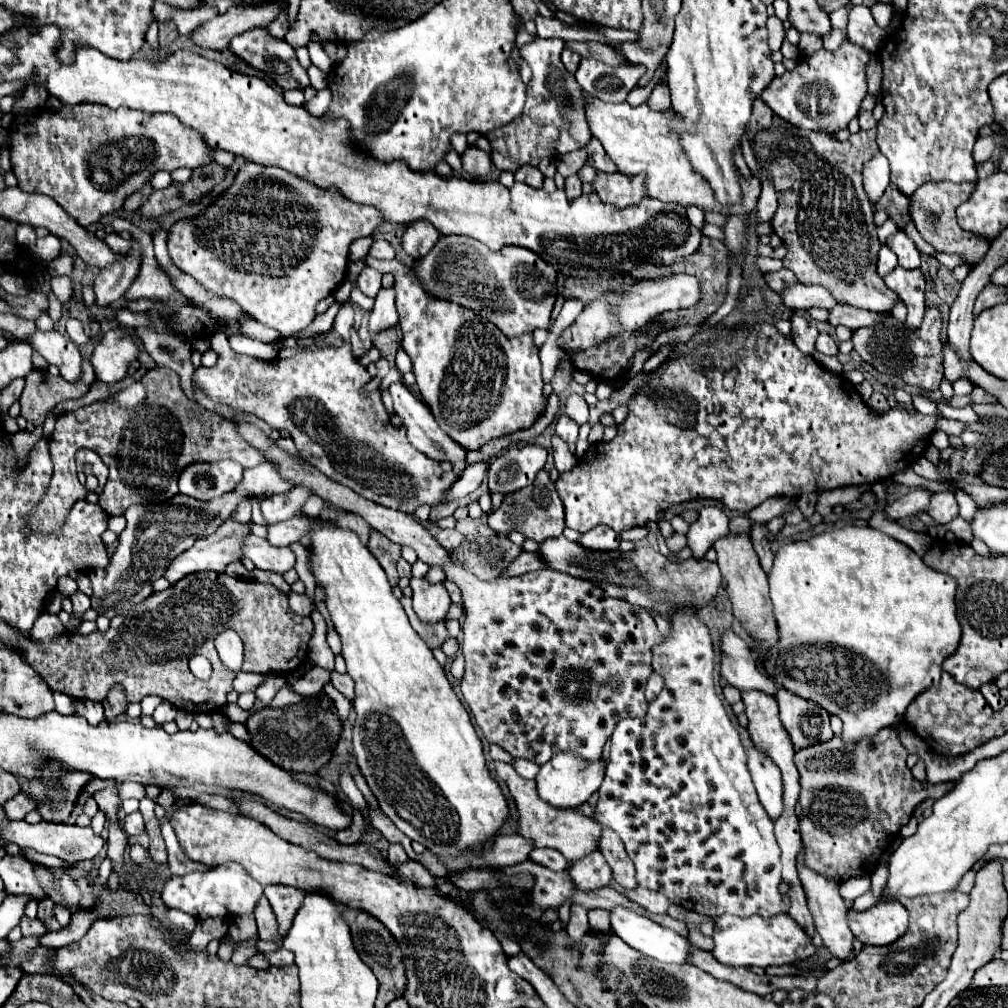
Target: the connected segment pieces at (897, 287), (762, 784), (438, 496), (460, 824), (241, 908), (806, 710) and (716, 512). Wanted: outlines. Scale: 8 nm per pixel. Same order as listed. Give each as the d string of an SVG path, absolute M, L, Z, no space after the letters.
M895 267L889 275L883 277L885 285L891 291L897 291L905 305L909 307L907 311L907 325L909 329L917 329L923 321L925 315L925 277L921 269L903 269Z
M755 747L749 749L749 773L753 777L757 795L767 815L775 821L783 813L783 781L781 771L771 759L765 759Z
M217 331L211 339L211 349L215 349L215 353L219 355L215 367L199 367L193 373L193 385L201 389L203 395L207 395L217 405L231 407L235 413L251 413L263 419L273 429L287 429L307 463L311 463L329 479L357 491L365 499L403 513L413 513L423 503L441 503L443 491L449 489L453 481L457 481L455 471L441 471L437 461L429 459L413 445L409 445L403 427L393 427L379 391L361 393L361 387L371 381L371 375L353 355L349 343L341 347L303 351L289 359L261 361L235 353L227 343L227 335L223 331Z
M301 511L297 515L309 521L307 549L311 573L325 593L327 611L343 643L347 673L355 681L353 707L357 721L353 729L353 749L357 765L377 797L381 811L411 841L423 843L433 855L455 857L467 849L479 851L487 839L495 839L509 809L497 781L485 765L483 747L469 713L457 699L427 643L411 627L403 605L393 595L383 567L367 545L361 543L359 535L351 529L341 529L335 521L309 517Z
M226 863L207 871L191 871L187 875L173 875L163 885L163 903L171 909L179 909L195 919L213 919L213 917L237 917L249 915L255 911L263 895L263 885L251 879L245 869L237 863Z
M785 691L777 693L779 717L783 727L789 731L789 737L795 745L795 751L825 743L833 737L829 727L829 713L807 699L797 699L797 695L789 695Z
M707 505L699 511L695 523L691 523L687 533L687 545L693 551L693 557L699 559L707 553L713 543L729 531L729 517L717 505Z

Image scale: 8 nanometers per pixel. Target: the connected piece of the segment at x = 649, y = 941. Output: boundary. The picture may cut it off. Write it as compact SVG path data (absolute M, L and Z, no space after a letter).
M615 907L609 911L611 929L629 947L659 959L663 963L685 963L687 941L671 929L665 929L645 915L635 913L629 907Z

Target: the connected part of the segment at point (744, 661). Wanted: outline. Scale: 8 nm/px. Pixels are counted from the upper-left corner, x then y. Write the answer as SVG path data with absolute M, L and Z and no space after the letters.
M731 629L725 631L723 635L721 651L723 651L721 675L731 687L739 689L741 693L753 691L753 689L769 693L769 695L777 693L777 687L773 687L773 683L769 683L769 679L761 675L757 667L757 659L751 647L747 645L747 641L737 637Z

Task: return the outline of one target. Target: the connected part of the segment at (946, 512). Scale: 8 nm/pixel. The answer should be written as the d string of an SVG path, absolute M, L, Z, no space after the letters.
M947 491L947 493L935 493L933 499L931 499L931 505L929 505L927 513L937 523L941 523L941 525L951 523L959 515L959 505L957 505L955 495L951 491Z

